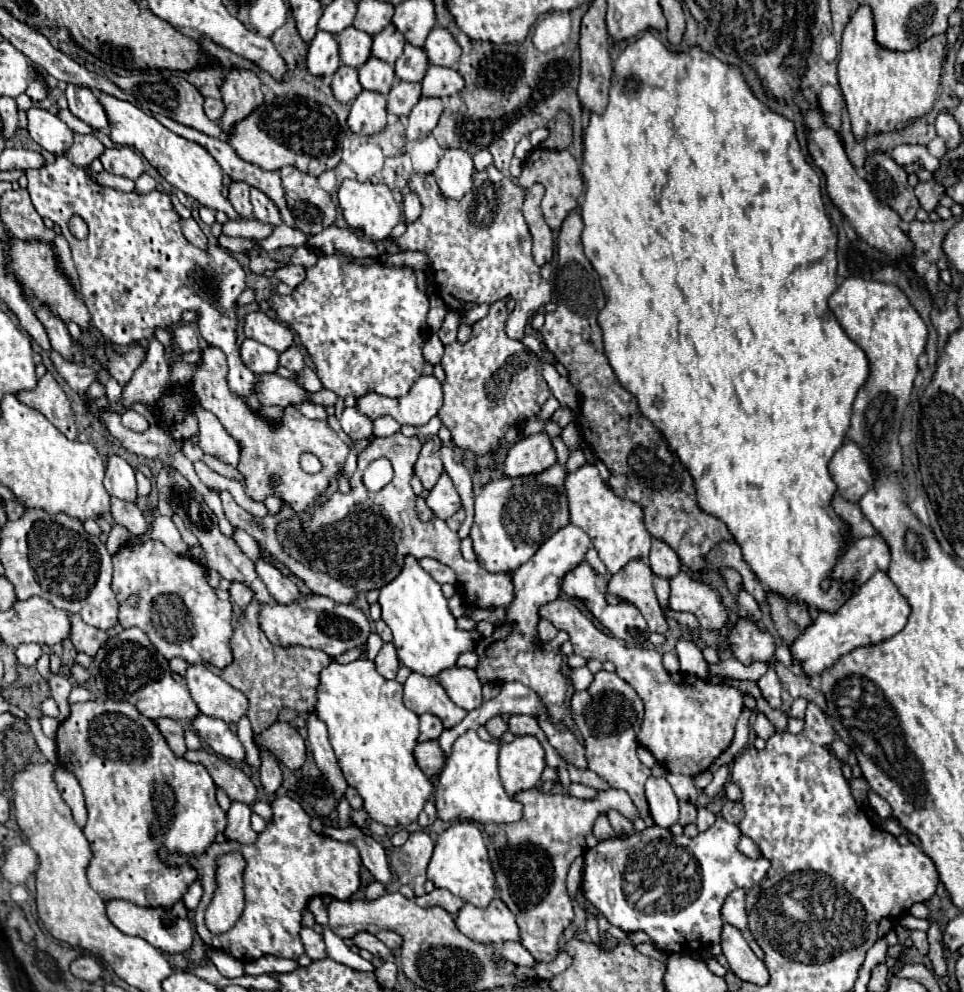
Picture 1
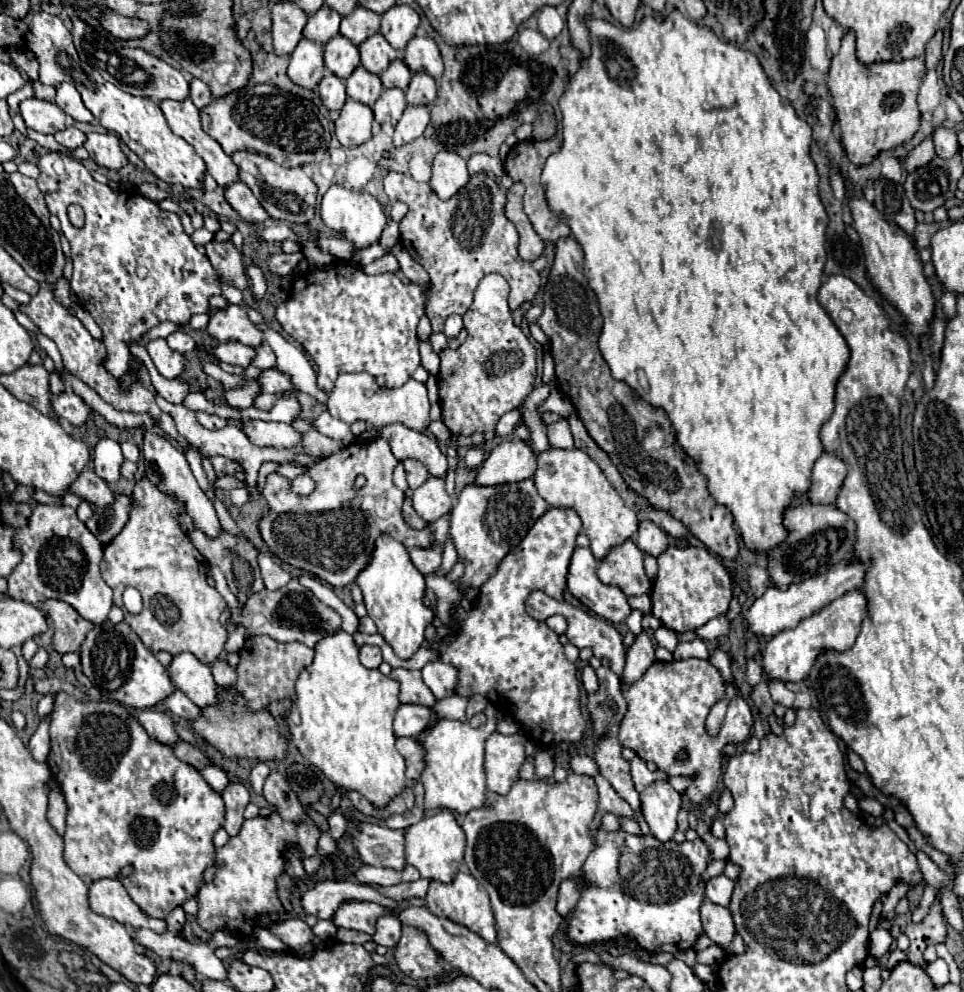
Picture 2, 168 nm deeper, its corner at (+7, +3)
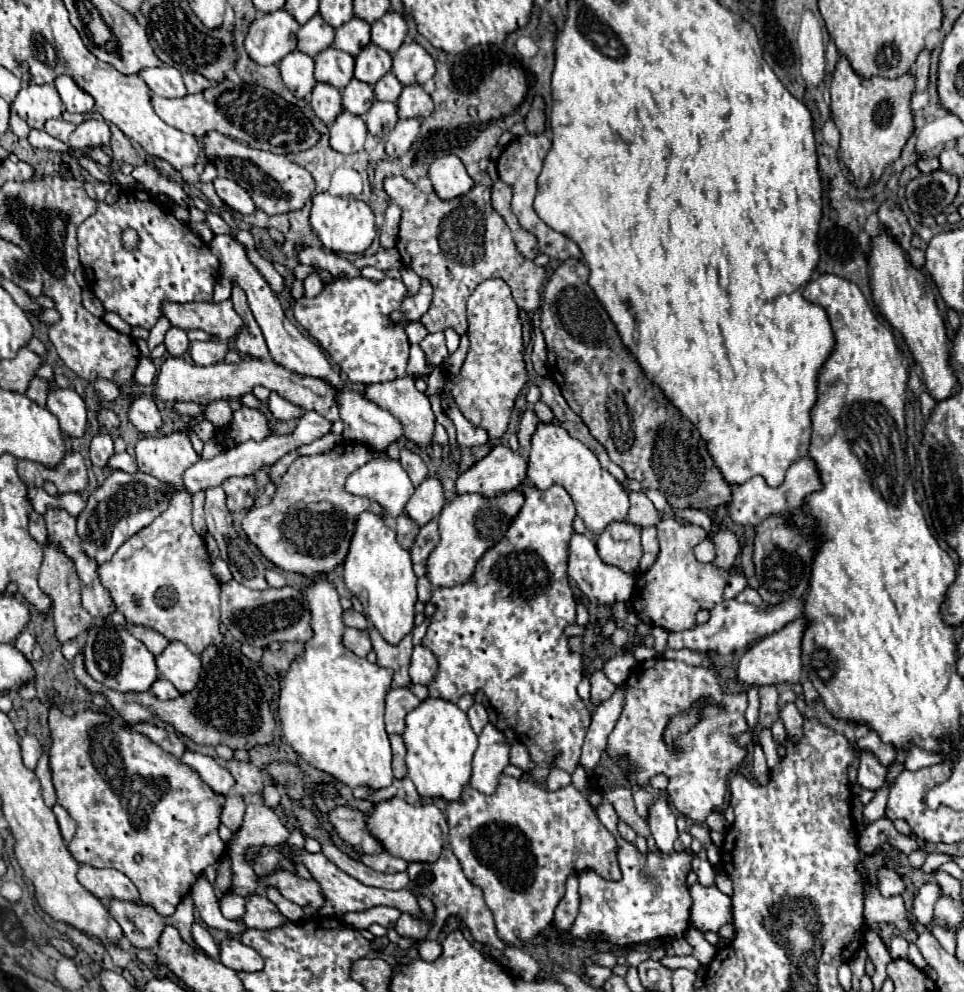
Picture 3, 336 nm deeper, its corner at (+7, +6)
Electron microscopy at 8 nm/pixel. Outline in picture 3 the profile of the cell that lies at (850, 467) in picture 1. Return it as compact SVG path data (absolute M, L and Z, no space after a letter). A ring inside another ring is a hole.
M800 458L796 460L788 472L786 472L786 480L772 488L766 484L766 480L762 476L754 476L750 480L746 480L744 484L734 484L732 486L732 500L726 504L728 516L736 522L736 524L744 524L744 526L758 526L762 520L766 520L768 516L774 514L782 514L782 512L794 512L796 508L800 508L804 504L804 498L812 492L820 490L820 478L816 472L816 466L812 462L812 458Z

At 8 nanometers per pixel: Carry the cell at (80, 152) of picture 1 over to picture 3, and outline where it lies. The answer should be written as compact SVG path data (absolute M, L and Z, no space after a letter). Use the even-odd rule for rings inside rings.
M58 118L58 120L48 120L48 124L44 124L44 130L46 130L50 136L54 136L54 138L58 138L58 140L62 140L62 142L68 142L68 136L70 136L70 132L72 132L74 128L76 128L74 124L70 124L70 122L62 120L62 118Z

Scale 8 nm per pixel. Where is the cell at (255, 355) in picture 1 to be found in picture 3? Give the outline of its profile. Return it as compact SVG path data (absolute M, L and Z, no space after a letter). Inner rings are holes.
M212 340L212 342L192 342L192 346L190 346L190 358L198 366L210 366L210 364L222 362L226 352L228 352L228 346L218 342L218 340Z

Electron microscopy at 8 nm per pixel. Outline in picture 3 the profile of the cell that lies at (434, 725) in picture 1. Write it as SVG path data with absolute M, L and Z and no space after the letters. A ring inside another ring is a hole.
M390 688L386 694L386 732L402 734L404 732L404 716L416 708L416 696L408 688Z

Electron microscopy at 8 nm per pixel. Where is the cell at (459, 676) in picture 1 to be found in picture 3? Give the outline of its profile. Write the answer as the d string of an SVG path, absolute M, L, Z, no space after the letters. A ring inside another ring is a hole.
M414 646L410 666L408 666L410 680L414 684L422 684L422 686L430 684L436 670L438 670L438 662L436 662L434 654L426 646Z

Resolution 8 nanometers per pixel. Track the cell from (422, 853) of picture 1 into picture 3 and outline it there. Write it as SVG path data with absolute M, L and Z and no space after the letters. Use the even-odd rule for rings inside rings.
M336 806L328 812L330 824L336 828L344 842L350 842L360 854L378 854L380 842L366 830L366 818L352 806Z

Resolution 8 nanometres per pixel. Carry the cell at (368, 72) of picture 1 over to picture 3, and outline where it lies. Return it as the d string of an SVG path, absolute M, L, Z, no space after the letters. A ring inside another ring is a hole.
M352 80L344 90L342 90L342 108L346 112L352 112L356 116L364 116L374 102L374 92L372 86Z

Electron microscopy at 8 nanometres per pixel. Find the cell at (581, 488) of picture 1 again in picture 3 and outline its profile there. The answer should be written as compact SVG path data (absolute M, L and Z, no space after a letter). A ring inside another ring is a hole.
M538 422L528 454L528 478L540 490L552 484L566 488L572 496L578 516L584 520L586 528L598 536L610 522L626 520L628 516L628 492L618 484L618 480L600 466L598 458L576 438L572 438L562 426L552 422Z

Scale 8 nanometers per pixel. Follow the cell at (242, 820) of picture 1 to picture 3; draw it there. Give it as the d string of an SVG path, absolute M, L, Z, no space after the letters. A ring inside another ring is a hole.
M226 796L224 808L222 808L222 824L228 826L232 832L236 832L244 818L244 800L240 796Z

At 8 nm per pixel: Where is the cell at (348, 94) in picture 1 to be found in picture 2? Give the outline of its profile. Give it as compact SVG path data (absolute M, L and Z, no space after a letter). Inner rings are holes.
M326 73L324 79L318 83L318 93L322 99L322 105L326 109L342 109L346 101L346 87L344 81L332 73Z

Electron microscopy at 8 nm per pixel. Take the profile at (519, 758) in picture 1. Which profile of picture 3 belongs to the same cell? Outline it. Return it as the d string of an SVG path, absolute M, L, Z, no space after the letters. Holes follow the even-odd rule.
M486 724L478 734L478 748L472 758L472 776L468 784L478 792L492 794L502 770L510 764L508 752L510 744L504 734L494 724Z

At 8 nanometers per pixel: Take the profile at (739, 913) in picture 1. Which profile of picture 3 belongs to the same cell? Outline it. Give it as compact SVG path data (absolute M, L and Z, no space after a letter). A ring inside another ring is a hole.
M686 848L688 854L692 854L692 870L698 876L698 882L704 886L712 886L716 880L716 872L708 860L702 860L698 854L694 854L690 848Z

